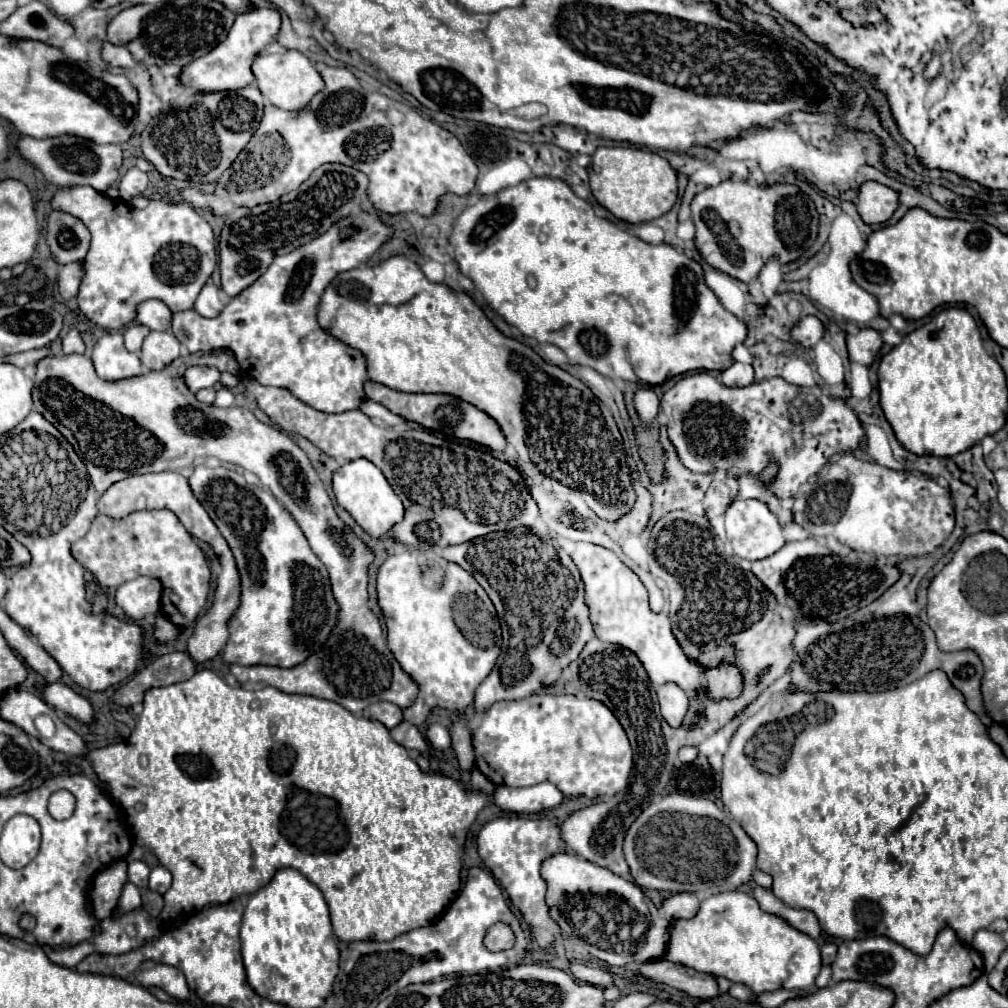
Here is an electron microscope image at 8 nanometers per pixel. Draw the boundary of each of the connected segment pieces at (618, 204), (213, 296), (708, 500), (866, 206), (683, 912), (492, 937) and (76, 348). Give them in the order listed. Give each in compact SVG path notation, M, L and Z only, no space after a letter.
M598 147L592 155L588 174L590 189L596 201L606 207L614 217L628 223L644 223L668 213L678 197L676 171L664 157L652 151Z
M208 283L208 285L200 291L200 295L198 295L196 303L194 303L194 309L196 309L196 313L200 313L202 317L208 317L208 319L218 317L218 315L222 313L224 305L222 305L222 301L220 301L218 287L216 287L214 283Z
M716 475L704 497L704 511L708 519L714 519L726 511L738 493L738 479L734 475Z
M868 181L860 187L856 207L864 223L884 223L898 209L898 191L876 181Z
M678 893L664 899L660 915L664 915L668 921L692 919L698 913L698 907L700 907L700 899L694 893Z
M496 923L486 933L486 947L490 947L492 951L502 951L512 945L514 945L514 933L504 923Z
M68 331L68 335L62 339L62 353L64 355L84 353L84 341L78 331Z

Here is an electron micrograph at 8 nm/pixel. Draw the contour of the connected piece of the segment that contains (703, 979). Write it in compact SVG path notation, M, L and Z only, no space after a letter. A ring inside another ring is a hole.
M666 959L648 961L648 963L640 965L638 971L640 971L640 975L644 975L652 981L660 981L660 983L666 983L674 989L684 991L692 999L714 999L720 995L716 977L714 977L714 985L712 985L712 975L698 973L690 967L670 963Z

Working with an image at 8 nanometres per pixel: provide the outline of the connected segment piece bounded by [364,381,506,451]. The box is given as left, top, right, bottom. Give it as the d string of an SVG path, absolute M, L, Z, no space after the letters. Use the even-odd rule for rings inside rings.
M366 381L364 391L366 391L368 399L382 403L392 413L396 413L408 421L416 421L426 429L440 431L444 435L454 435L458 439L468 439L468 441L480 443L484 447L490 447L492 451L504 451L504 447L506 447L506 437L504 437L502 429L498 427L498 423L488 413L480 411L472 403L462 401L458 397L444 395L444 393L402 393L402 391L394 391L390 387L374 383L374 381Z

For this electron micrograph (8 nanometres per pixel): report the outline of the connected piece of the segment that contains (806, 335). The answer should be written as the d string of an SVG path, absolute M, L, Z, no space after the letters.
M806 315L790 329L790 341L798 343L806 349L812 349L824 335L824 325L818 317Z

